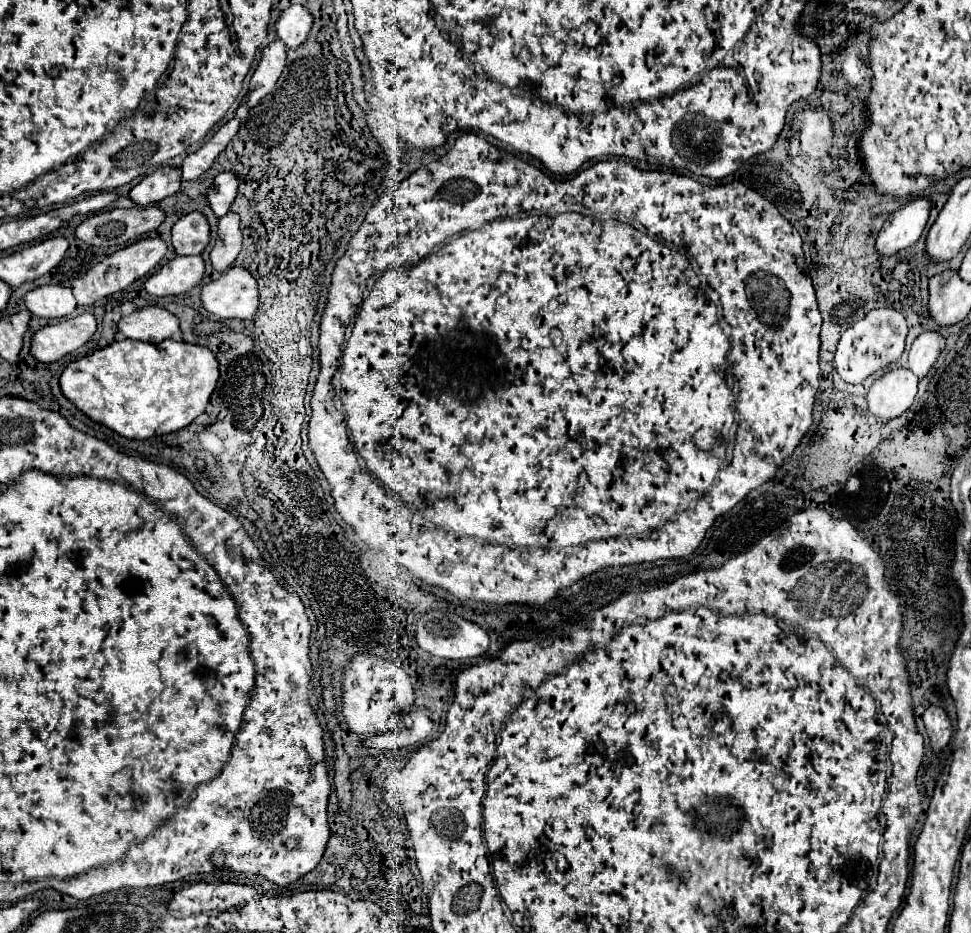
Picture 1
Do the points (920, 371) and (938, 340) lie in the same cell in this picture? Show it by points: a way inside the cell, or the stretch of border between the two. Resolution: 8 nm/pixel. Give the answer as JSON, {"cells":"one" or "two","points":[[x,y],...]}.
{"cells":"one","points":[[930,355]]}

